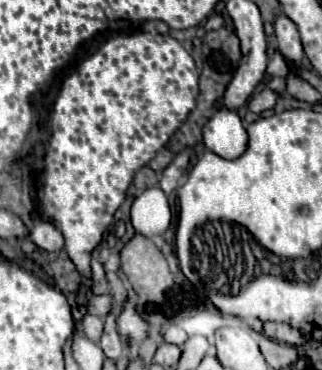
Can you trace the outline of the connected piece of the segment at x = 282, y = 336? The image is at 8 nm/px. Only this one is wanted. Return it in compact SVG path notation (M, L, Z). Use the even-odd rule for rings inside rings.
M265 322L263 332L277 342L287 342L293 346L301 346L305 342L305 336L301 334L301 330L289 326L289 324L283 324L283 322Z

